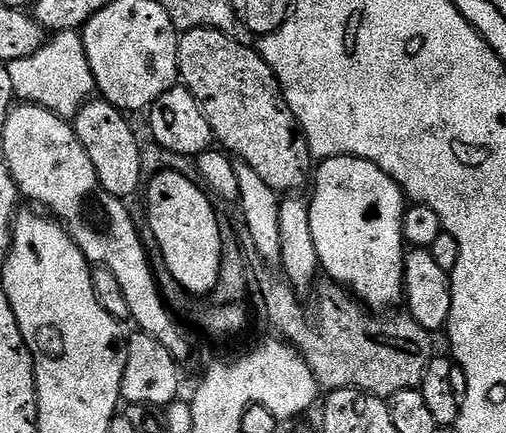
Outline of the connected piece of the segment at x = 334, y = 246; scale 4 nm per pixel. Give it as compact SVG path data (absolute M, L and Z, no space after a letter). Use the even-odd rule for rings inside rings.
M327 157L316 166L313 197L308 198L311 211L311 236L319 251L321 268L330 282L351 291L362 305L373 311L389 311L403 297L403 263L407 246L403 235L403 215L407 198L387 174L375 163L358 157Z

